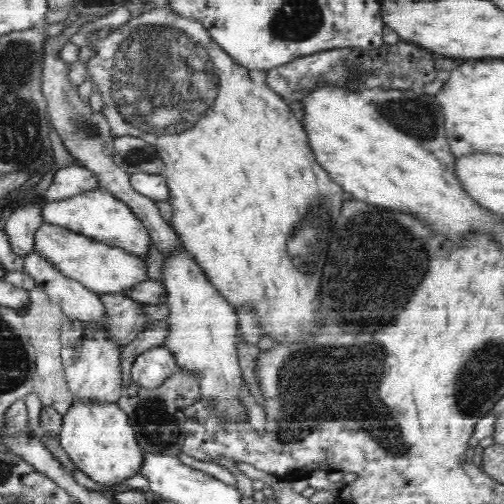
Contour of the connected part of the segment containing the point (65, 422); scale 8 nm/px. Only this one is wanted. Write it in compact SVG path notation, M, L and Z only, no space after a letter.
M73 396L72 403L62 418L58 437L62 447L78 470L96 482L108 483L127 479L138 473L142 454L128 413L113 400L95 400Z

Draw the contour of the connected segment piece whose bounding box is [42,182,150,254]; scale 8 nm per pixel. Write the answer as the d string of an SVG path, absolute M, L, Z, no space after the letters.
M99 186L87 188L79 194L58 201L48 201L42 210L46 223L62 227L71 232L94 238L102 243L117 245L130 253L147 254L150 241L142 221L114 193Z

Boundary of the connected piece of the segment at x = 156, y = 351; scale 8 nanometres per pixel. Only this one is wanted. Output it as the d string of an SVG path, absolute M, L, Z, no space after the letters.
M165 345L152 346L139 354L131 368L133 380L146 388L156 388L176 370L174 353Z

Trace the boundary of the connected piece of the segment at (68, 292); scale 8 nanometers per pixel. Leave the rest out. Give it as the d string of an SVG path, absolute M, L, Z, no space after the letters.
M36 247L24 254L23 268L36 279L38 287L44 288L50 299L62 307L66 317L96 321L105 314L99 293L66 276L56 264L38 252Z

